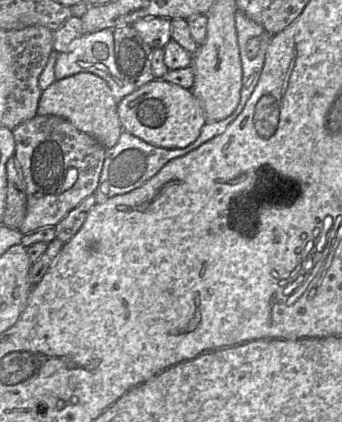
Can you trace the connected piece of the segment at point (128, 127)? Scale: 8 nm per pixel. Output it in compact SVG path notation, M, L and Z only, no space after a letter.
M154 79L124 97L118 102L117 110L124 131L166 149L185 148L192 144L207 123L203 106L191 90L162 79Z

